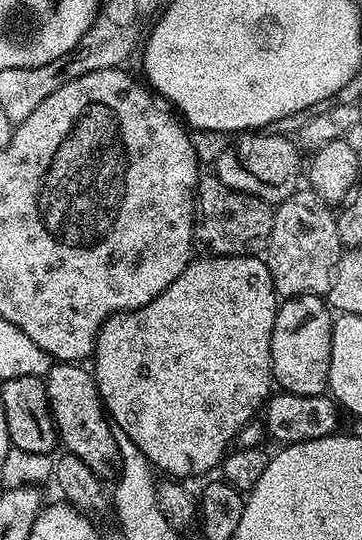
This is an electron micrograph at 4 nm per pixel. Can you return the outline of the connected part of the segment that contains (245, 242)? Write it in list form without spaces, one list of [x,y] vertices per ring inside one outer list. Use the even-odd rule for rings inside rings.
[[[218,178],[200,179],[195,194],[194,239],[208,253],[216,256],[253,256],[266,249],[275,210],[266,200],[253,194],[238,192],[225,186]]]

